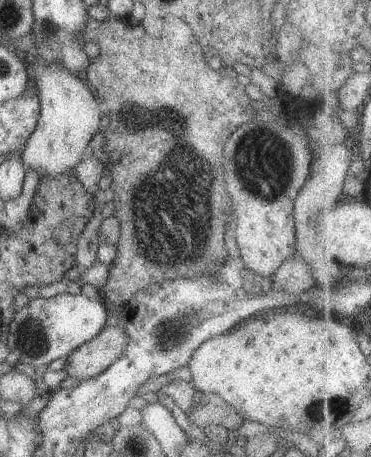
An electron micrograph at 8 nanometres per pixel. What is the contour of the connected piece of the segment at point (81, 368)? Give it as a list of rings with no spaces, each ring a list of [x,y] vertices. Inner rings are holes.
[[[112,323],[104,325],[98,334],[75,348],[64,359],[63,368],[67,376],[78,381],[98,376],[122,354],[126,341],[122,327]]]

